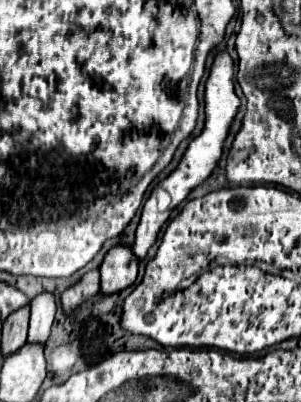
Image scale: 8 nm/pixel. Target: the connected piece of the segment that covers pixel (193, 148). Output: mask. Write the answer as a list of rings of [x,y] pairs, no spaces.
[[[222,52],[214,58],[214,64],[210,68],[210,76],[206,82],[204,98],[206,98],[206,108],[204,108],[206,110],[206,124],[204,124],[202,134],[190,142],[178,168],[160,184],[172,196],[172,208],[176,208],[180,202],[184,202],[186,196],[214,172],[214,168],[218,166],[218,162],[222,158],[222,148],[228,138],[230,126],[240,110],[240,98],[234,92],[234,64],[226,52]]]

